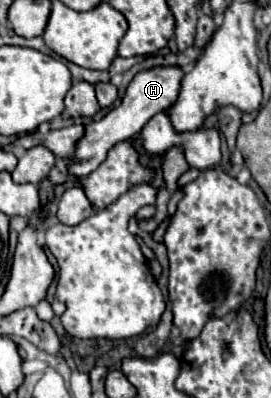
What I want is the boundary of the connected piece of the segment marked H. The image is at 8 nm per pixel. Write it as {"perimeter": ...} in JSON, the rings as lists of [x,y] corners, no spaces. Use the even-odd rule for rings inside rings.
{"perimeter":[[[154,66],[154,68],[138,72],[132,78],[132,82],[128,84],[122,102],[116,108],[112,108],[102,120],[92,120],[86,124],[86,134],[76,146],[74,162],[70,164],[70,172],[74,176],[86,176],[92,170],[96,170],[106,160],[106,152],[114,144],[132,138],[134,134],[138,134],[142,130],[142,126],[154,114],[164,112],[170,104],[174,104],[174,100],[178,98],[178,92],[180,92],[182,78],[184,78],[184,72],[180,66]]]}

